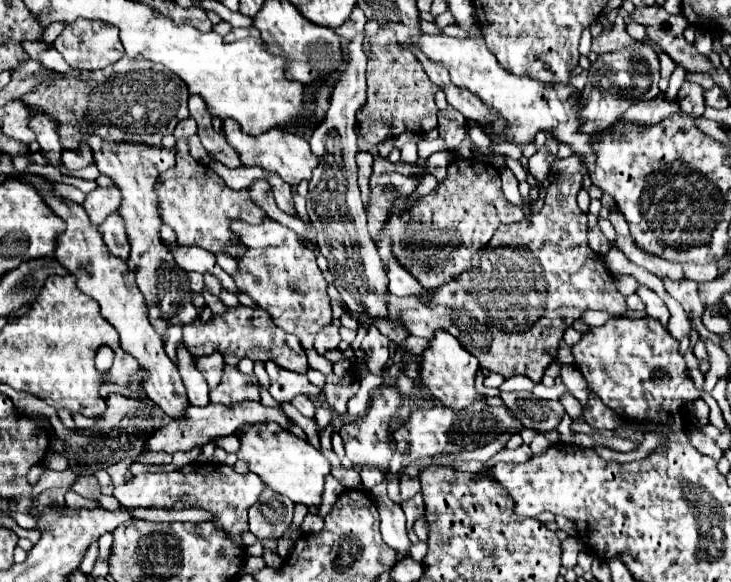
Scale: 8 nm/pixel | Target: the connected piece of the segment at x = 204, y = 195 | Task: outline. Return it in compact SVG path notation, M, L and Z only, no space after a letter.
M179 138L175 150L177 150L175 166L159 174L159 180L155 184L159 192L159 212L163 216L163 222L173 228L173 232L177 234L177 242L183 246L195 244L213 254L225 252L233 258L243 256L247 248L239 240L235 240L231 224L233 222L245 222L251 226L263 224L267 218L265 210L251 200L249 190L227 188L225 182L219 178L219 174L209 170L205 164L197 162L189 154L187 138Z

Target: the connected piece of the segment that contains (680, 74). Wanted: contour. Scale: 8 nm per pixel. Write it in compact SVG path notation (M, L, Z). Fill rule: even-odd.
M677 66L669 79L668 89L665 91L667 101L672 101L672 95L676 95L685 80L685 70L681 66Z

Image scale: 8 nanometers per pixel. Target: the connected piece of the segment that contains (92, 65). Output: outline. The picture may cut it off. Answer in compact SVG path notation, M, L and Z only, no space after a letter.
M77 20L53 44L71 68L101 70L121 58L119 30L101 20Z

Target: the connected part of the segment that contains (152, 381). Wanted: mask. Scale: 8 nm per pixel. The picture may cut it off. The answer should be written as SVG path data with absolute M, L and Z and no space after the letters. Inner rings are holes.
M57 194L43 196L43 200L53 208L53 212L57 212L57 216L61 216L67 222L63 236L59 236L59 244L57 244L57 252L55 252L57 262L71 276L77 278L77 288L83 294L87 294L99 302L103 318L107 322L111 322L113 328L121 336L121 348L129 356L133 356L139 362L139 366L143 368L143 374L145 374L143 390L147 392L147 396L155 404L159 404L163 408L163 412L169 414L171 418L183 416L183 412L187 408L185 386L181 382L177 364L163 350L161 336L155 332L155 328L147 320L147 306L145 306L143 294L139 292L139 288L135 284L133 272L129 272L129 268L123 260L119 260L117 256L111 256L109 248L103 244L103 236L101 236L99 228L95 224L91 224L87 212L79 204L67 200L67 198L61 198Z

